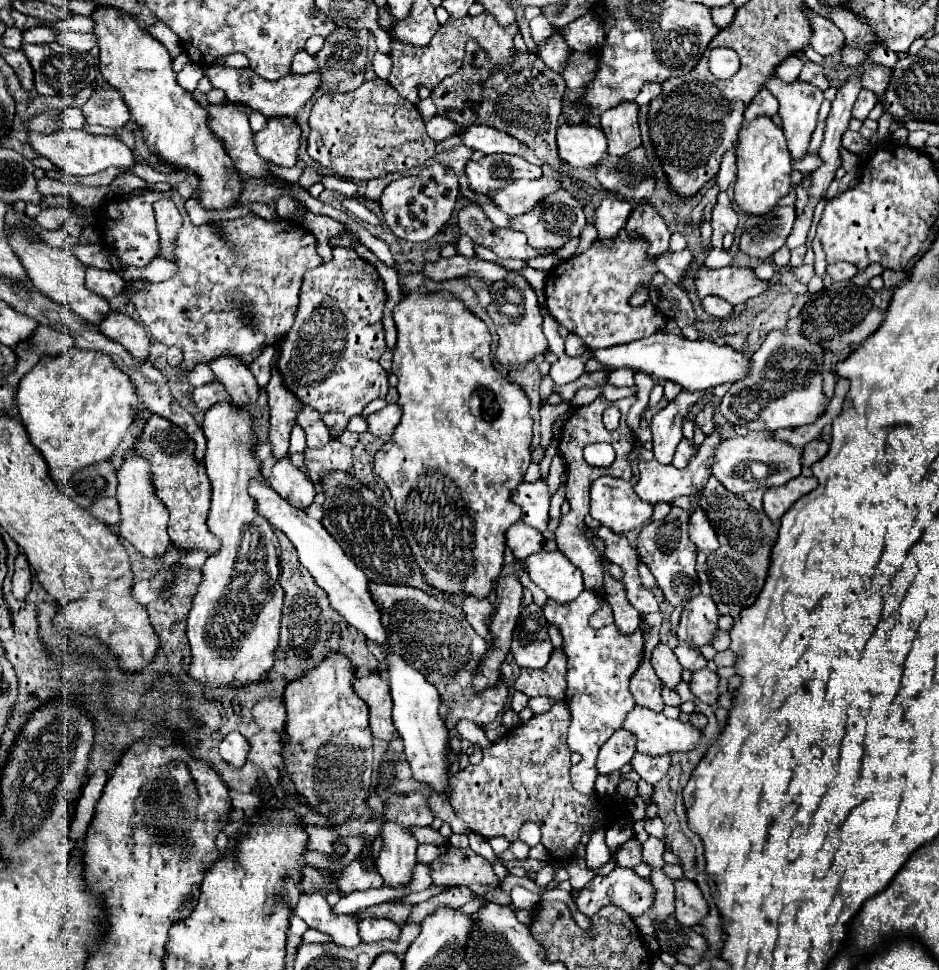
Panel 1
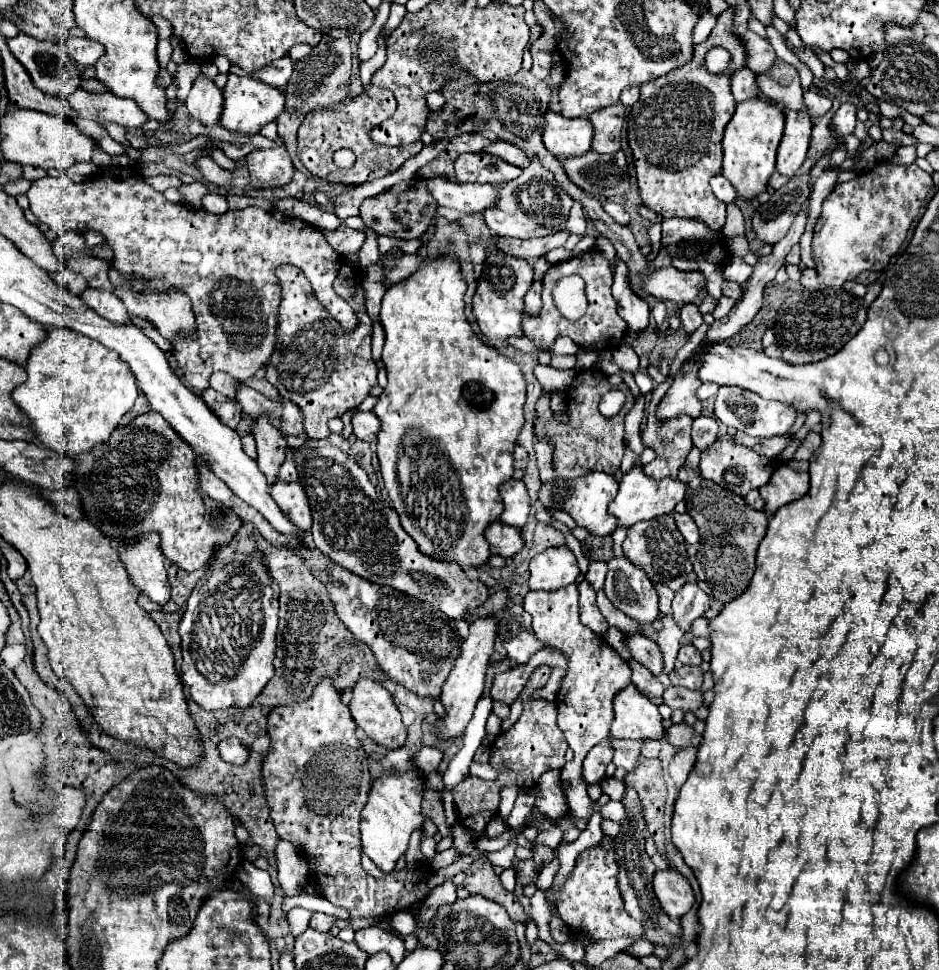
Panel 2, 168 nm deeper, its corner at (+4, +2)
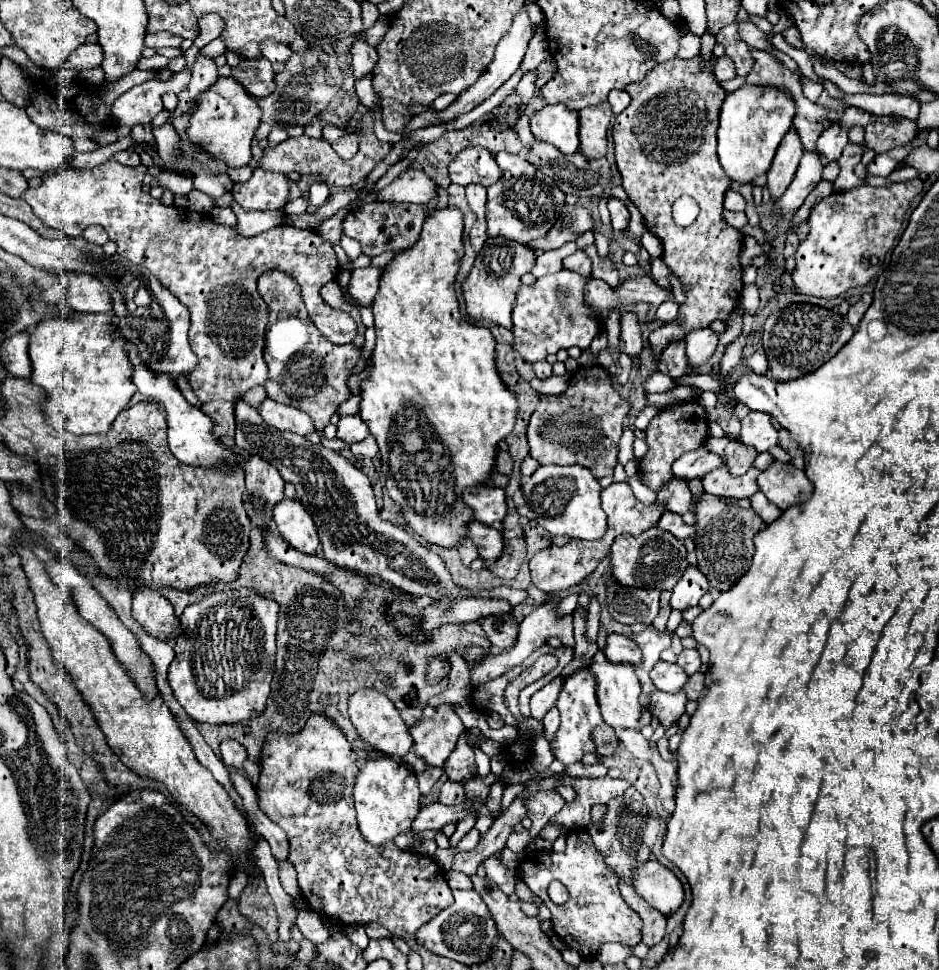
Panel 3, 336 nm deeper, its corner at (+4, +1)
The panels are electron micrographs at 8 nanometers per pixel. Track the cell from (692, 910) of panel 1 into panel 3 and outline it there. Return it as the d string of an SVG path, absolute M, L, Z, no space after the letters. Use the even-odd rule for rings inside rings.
M655 859L635 867L629 881L633 889L663 915L671 915L683 903L681 881Z

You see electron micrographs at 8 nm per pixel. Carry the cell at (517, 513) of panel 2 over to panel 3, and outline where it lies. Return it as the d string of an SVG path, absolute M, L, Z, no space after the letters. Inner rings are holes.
M471 487L463 491L463 503L473 511L473 519L497 525L507 515L505 491L499 487Z

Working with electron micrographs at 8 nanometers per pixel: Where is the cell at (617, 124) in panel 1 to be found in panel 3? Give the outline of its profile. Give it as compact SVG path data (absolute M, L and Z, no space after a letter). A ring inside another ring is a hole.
M607 101L579 111L579 153L591 159L605 157L607 131L609 131L611 119L613 119L613 113Z

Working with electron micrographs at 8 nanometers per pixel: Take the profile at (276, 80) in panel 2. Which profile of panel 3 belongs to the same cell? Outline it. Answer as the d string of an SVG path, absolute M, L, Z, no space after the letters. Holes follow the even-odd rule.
M265 58L245 59L231 69L231 77L243 85L251 97L265 97L275 89L273 67Z

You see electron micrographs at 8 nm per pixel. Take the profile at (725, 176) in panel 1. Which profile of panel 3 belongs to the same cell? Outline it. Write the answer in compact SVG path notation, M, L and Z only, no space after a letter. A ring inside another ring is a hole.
M731 189L731 191L727 191L727 195L725 195L723 207L729 209L729 211L745 211L745 199L743 199L741 193L737 193L737 191Z

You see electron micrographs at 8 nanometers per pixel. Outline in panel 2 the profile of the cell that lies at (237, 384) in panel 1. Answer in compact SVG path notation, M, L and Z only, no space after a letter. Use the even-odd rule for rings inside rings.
M239 384L237 392L235 392L235 400L241 404L243 412L249 416L271 416L271 422L279 428L279 420L281 420L281 404L273 402L269 398L265 398L263 394L259 394L257 390Z

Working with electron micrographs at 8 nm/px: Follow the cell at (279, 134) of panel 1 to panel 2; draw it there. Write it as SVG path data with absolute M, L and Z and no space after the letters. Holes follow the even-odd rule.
M279 140L275 148L257 148L245 156L251 172L251 188L285 186L293 178L293 164L285 144Z

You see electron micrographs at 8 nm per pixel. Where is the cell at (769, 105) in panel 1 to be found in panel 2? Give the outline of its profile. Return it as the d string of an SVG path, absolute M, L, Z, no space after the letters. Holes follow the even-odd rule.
M749 68L737 70L731 76L731 92L735 96L735 102L743 102L743 100L751 100L751 98L761 98L757 76Z

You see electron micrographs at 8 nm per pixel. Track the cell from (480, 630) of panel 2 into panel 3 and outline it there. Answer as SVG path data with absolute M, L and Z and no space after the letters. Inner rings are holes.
M441 705L437 707L435 717L423 717L413 727L409 727L413 751L431 767L443 767L445 759L455 749L459 735L465 731L461 719L451 709L453 705Z

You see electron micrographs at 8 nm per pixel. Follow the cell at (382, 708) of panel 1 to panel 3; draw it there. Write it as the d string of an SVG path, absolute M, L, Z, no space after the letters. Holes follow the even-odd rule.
M359 689L355 695L351 695L351 699L349 699L349 719L351 719L353 727L357 729L359 737L365 743L369 743L373 749L377 749L385 755L405 757L409 753L409 749L413 747L411 735L407 733L407 725L403 723L399 711L395 711L395 705L391 705L391 701L379 691Z

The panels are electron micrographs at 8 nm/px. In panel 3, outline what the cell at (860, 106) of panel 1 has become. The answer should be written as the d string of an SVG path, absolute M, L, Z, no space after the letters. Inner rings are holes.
M827 127L817 139L817 149L827 161L837 161L847 143L849 143L849 139L847 139L847 131L845 129Z

